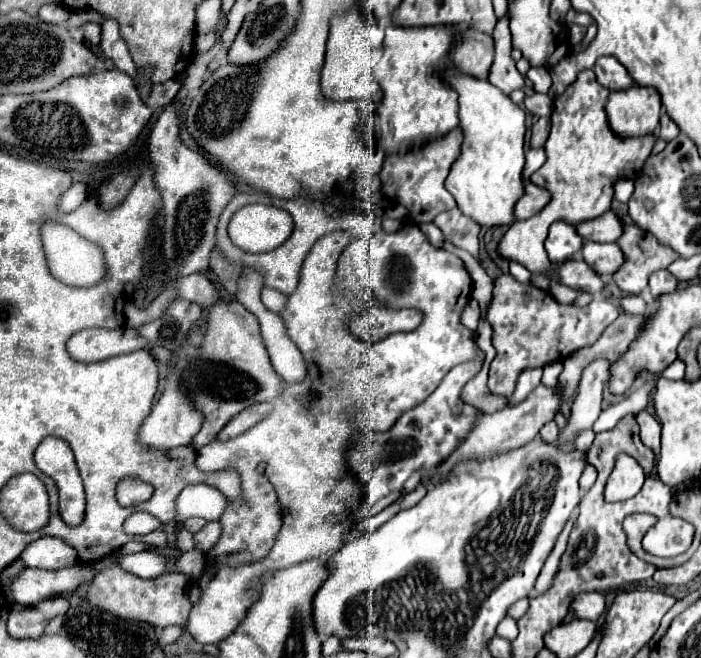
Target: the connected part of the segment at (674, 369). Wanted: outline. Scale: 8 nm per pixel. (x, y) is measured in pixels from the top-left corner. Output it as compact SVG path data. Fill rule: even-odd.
M676 358L674 362L672 362L672 366L668 366L664 372L662 372L662 376L664 378L672 378L672 380L680 380L680 378L684 378L684 362L680 360L680 358Z

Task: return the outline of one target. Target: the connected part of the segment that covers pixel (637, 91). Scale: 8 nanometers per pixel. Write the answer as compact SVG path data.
M644 86L610 92L606 114L612 132L622 140L654 134L660 118L660 96Z

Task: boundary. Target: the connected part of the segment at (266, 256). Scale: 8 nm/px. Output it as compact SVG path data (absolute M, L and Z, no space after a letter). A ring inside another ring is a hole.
M248 192L248 194L238 194L238 196L234 196L234 198L230 200L230 204L224 208L222 218L220 218L220 222L218 222L218 234L216 234L218 240L216 240L216 244L218 244L218 248L226 254L226 258L228 258L230 262L240 262L242 266L254 266L254 268L258 268L258 270L264 274L264 286L272 286L272 288L280 290L282 294L290 296L290 294L296 290L296 286L298 286L302 262L304 262L304 258L308 256L308 248L312 248L312 244L314 244L318 238L322 238L322 236L326 236L328 232L334 232L334 230L348 230L352 238L358 238L358 236L362 236L362 234L366 234L366 232L374 232L374 216L368 216L368 214L354 214L354 212L342 212L342 214L336 216L336 218L328 218L328 216L324 214L322 202L318 202L318 200L308 200L308 198L294 198L294 200L280 200L280 198L278 198L278 200L276 200L276 198L266 196L266 194L260 194L260 192ZM262 200L270 200L272 206L278 206L278 208L290 212L290 216L294 218L294 232L292 232L292 236L290 236L282 246L278 246L278 248L270 250L270 252L250 254L250 252L244 252L244 250L240 250L238 246L232 244L232 240L228 238L226 226L228 226L228 222L230 222L230 216L232 216L236 210L240 210L240 208L246 206L246 204L262 202Z

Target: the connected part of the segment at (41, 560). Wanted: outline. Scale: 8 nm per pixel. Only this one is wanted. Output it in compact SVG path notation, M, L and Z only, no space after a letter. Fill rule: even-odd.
M44 536L34 540L24 548L20 558L24 566L42 568L42 570L62 570L78 562L76 550L70 544L66 544L62 538L54 536Z

